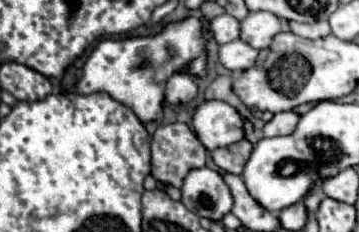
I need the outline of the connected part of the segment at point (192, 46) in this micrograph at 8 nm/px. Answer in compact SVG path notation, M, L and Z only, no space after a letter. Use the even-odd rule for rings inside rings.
M188 16L178 22L168 22L154 36L136 36L102 40L94 52L88 56L82 68L82 78L76 82L78 94L106 92L120 104L134 110L140 122L158 122L162 120L162 104L164 104L164 88L170 76L186 68L186 72L194 78L206 78L206 46L208 36L204 34L202 20L198 16Z

